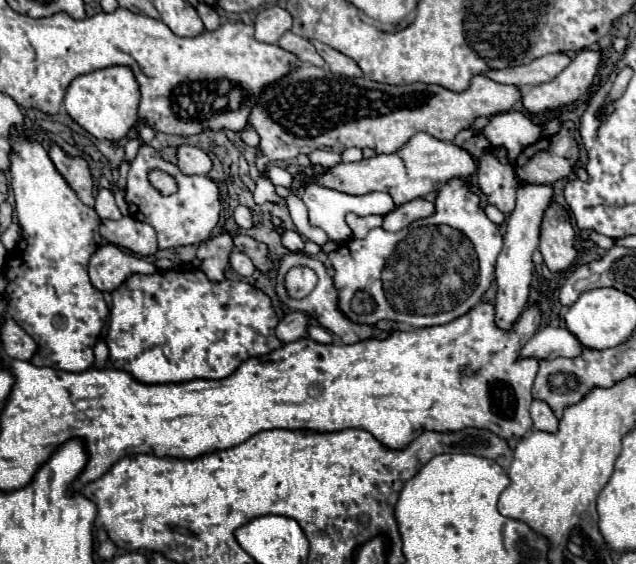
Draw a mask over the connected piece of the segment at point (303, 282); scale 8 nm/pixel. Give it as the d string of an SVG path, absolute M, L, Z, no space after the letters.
M297 267L285 275L285 285L291 297L301 299L313 291L317 285L317 275L309 267Z

